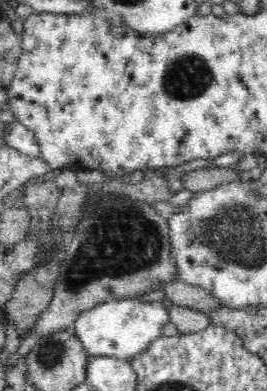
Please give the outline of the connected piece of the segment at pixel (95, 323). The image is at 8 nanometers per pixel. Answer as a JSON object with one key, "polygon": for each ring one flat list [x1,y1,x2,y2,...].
{"polygon":[[112,298,104,304,80,312,72,330,88,355,114,357,130,361,132,356,146,351,154,338,162,336,162,326,168,322,166,307,160,301,144,303,129,298]]}

